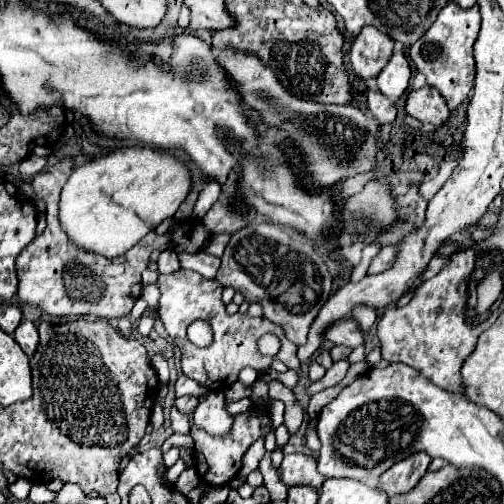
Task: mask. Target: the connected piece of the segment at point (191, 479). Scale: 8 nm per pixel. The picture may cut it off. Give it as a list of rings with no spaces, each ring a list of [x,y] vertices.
[[[186,468],[181,472],[181,476],[177,478],[175,486],[177,486],[183,494],[189,494],[189,492],[191,492],[200,481],[198,474],[195,476],[194,468]]]

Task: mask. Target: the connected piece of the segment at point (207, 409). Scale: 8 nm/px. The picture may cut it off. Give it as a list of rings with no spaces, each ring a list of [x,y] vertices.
[[[209,392],[207,398],[193,412],[193,426],[205,430],[209,436],[226,435],[234,422],[233,416],[225,410],[223,396]]]

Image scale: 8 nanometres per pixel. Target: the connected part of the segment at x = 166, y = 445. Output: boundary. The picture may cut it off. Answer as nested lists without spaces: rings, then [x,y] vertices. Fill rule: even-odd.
[[[188,433],[186,435],[182,434],[172,434],[162,445],[161,450],[163,453],[167,452],[174,446],[193,446],[193,438],[191,438],[191,434]]]

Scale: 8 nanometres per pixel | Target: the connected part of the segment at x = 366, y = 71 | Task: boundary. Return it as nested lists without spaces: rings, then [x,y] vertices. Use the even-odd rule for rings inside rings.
[[[365,26],[349,52],[349,64],[357,76],[363,80],[379,76],[379,72],[387,66],[387,60],[393,52],[393,40],[379,32],[375,26]]]

